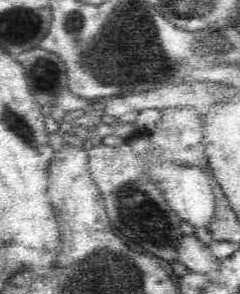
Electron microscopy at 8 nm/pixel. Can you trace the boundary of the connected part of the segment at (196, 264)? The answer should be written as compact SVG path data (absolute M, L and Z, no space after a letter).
M181 234L181 242L177 242L177 254L177 261L183 263L191 272L207 274L218 268L218 259L213 256L208 245L202 243L200 234L197 236Z

